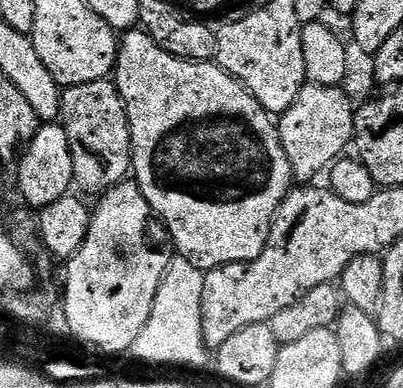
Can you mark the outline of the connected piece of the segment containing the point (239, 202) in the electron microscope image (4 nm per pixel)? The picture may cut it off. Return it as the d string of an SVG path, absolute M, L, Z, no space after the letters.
M132 29L122 36L119 44L119 60L115 62L113 72L113 82L119 88L121 97L125 101L125 109L129 117L131 170L134 182L138 183L145 201L149 201L158 222L163 224L173 247L173 242L175 242L176 248L174 247L174 250L185 261L197 265L197 269L201 269L205 273L219 271L234 263L252 263L257 257L261 257L271 232L271 223L275 219L275 214L278 213L280 205L283 204L283 199L293 187L289 157L285 157L285 149L279 140L276 120L268 115L267 110L224 67L220 67L218 62L194 63L188 59L173 57L165 49L157 46L153 37L149 37L147 32L142 29Z

